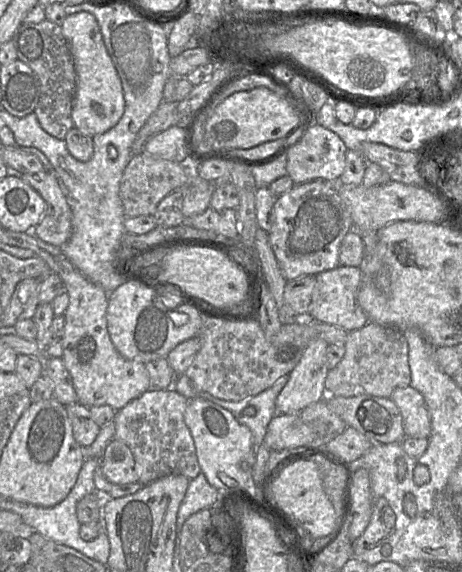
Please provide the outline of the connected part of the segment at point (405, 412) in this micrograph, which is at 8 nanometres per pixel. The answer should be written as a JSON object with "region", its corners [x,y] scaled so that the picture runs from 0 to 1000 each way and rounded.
{"region":[[[885,673],[857,678],[844,696],[866,717],[877,764],[929,767],[933,736],[916,692]]]}

